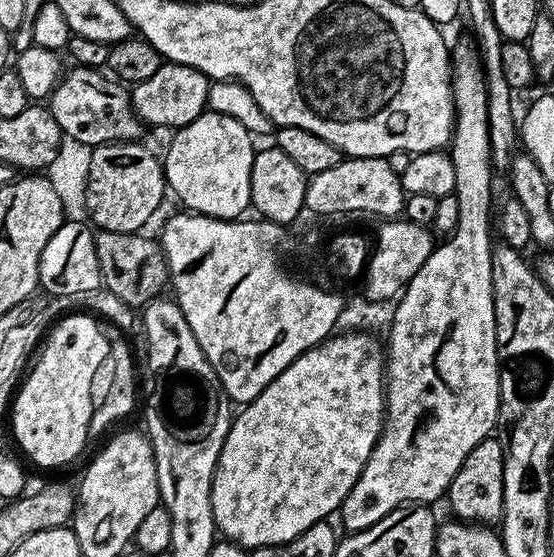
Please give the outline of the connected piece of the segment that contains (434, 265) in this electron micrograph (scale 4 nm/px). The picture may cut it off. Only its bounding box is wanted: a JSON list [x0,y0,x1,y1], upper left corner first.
[339,40,501,533]

